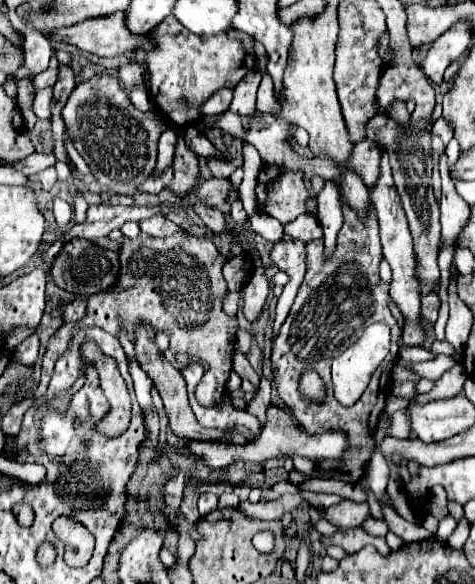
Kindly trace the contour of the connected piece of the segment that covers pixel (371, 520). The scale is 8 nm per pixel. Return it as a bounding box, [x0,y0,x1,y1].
[362,514,388,536]

